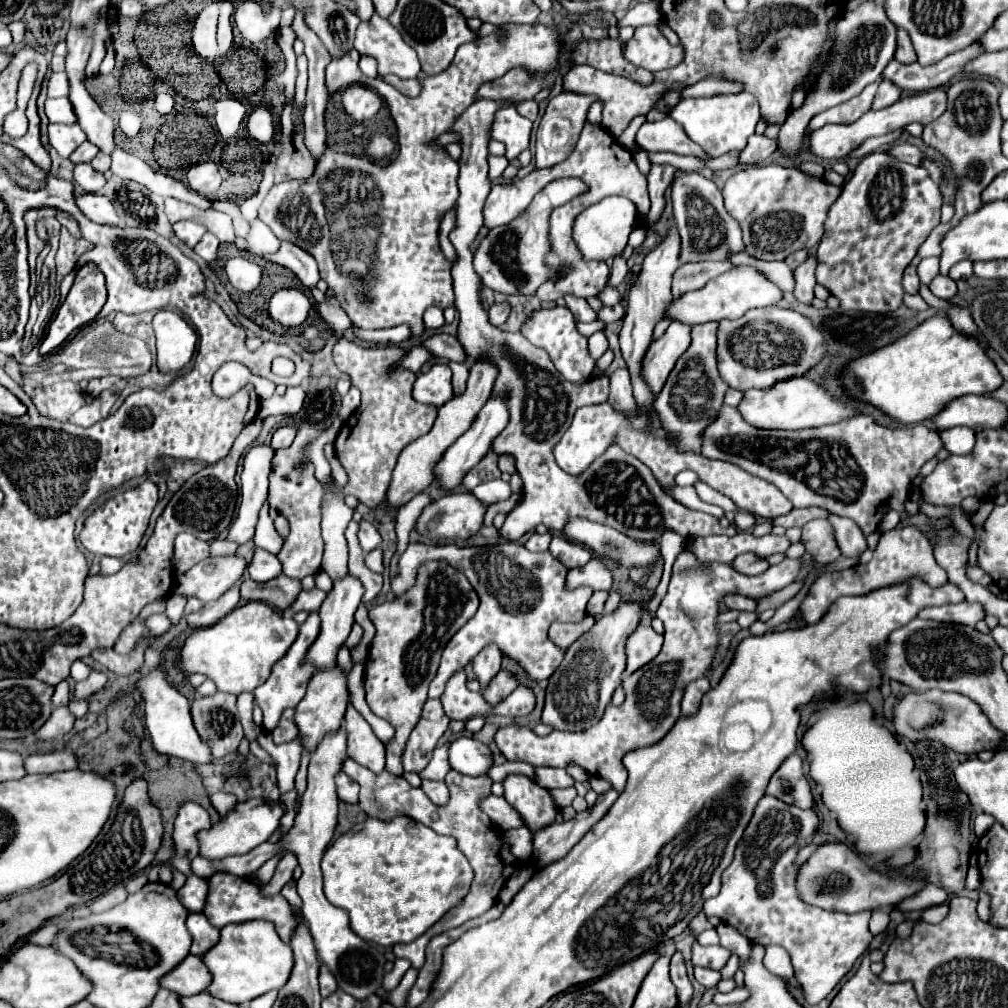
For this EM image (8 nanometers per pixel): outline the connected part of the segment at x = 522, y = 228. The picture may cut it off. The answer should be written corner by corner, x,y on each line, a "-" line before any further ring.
563,178
547,184
533,200
533,204
513,222
489,230
487,238
475,252
475,270
483,284
501,294
523,294
533,296
541,282
549,280
549,266
545,266
545,256
549,254
549,214
553,208
569,202
577,194
585,192
585,184
577,178

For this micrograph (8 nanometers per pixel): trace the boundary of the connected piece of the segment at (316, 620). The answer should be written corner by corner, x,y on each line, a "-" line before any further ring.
311,612
309,618
301,624
299,636
297,636
297,640
293,642
293,646
289,648
289,652
273,666
273,672
271,672
271,676
269,676
269,682
265,682
265,684
261,684
259,688
255,688
255,692
253,692
253,694
255,694
255,702
257,702
257,706
261,706
261,710
263,710
263,728
265,728
267,732
275,730
275,726
279,724
279,718
281,718
281,714
283,714
285,708
295,708
295,706
301,702
301,698
305,696
307,684
309,684
309,680
311,680
311,670
303,664
303,660
305,660
307,650
311,648
311,644
317,640
319,628
321,628
321,618
319,618
317,612

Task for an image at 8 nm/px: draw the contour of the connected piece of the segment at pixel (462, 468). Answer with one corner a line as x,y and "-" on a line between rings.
491,396
487,400
487,404
481,408
481,412
477,414
473,426
461,438
457,438
457,442
443,454
441,462
435,466
435,472
437,472
437,478
439,478
443,490
455,490
461,484
465,472
471,470
471,466
475,466
491,450
493,438
503,432
507,422
509,422
509,412
507,412
505,400
499,396

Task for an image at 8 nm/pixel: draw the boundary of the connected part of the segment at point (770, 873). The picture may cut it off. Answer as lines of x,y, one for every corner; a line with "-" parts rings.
763,796
737,844
731,866
721,876
721,892
703,906
707,916
721,918
723,924
739,930
753,946
783,946
791,954
795,980
801,984
809,1004
819,1004
831,994
873,938
869,932
869,910
857,914
827,912
799,898
799,866
795,866
795,858
803,846
813,842
817,824
819,818
813,810
801,810
773,796

